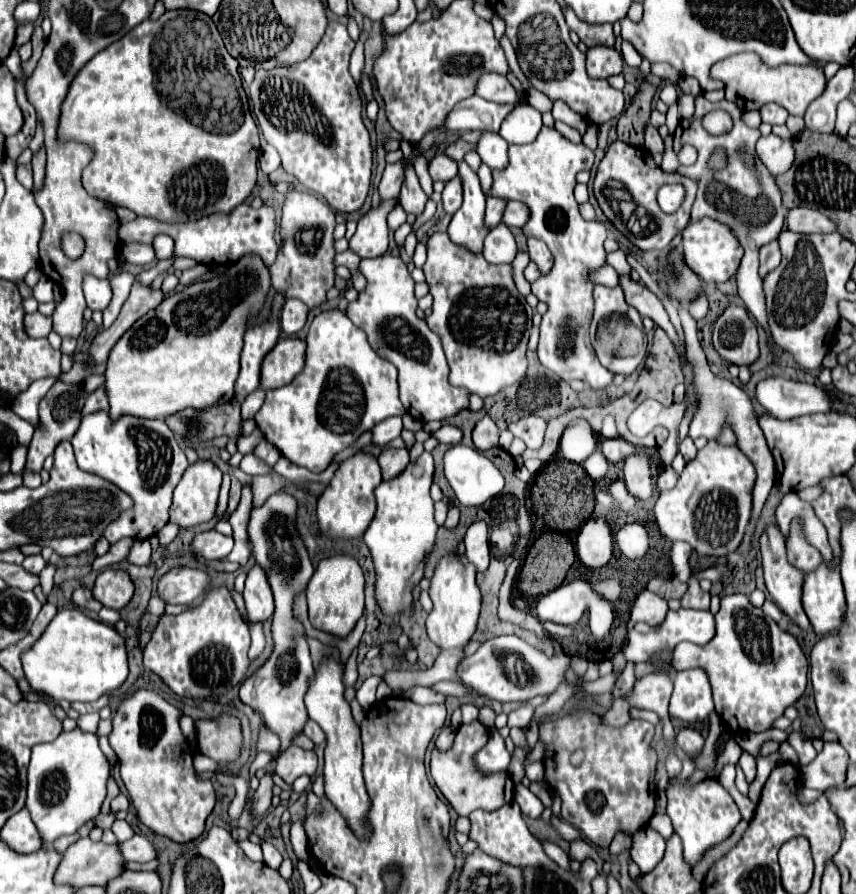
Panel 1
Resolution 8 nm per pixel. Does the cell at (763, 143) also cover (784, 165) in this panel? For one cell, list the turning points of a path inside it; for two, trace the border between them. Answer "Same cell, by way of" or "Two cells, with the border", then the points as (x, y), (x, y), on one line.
Same cell, by way of (775, 159)

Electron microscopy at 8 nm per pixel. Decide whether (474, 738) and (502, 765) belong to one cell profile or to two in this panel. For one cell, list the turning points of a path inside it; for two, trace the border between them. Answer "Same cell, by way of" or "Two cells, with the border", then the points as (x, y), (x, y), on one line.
Two cells, with the border (490, 730), (488, 743), (473, 755), (473, 763), (477, 771), (487, 777), (500, 772), (507, 772)

